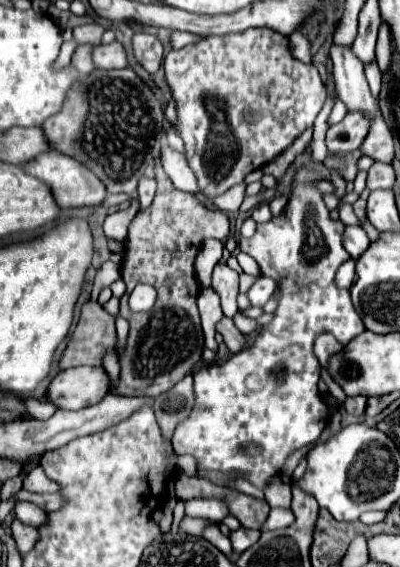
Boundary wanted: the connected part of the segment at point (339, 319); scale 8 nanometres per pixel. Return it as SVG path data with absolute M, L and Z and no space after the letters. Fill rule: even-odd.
M297 172L297 178L293 182L293 196L285 206L283 214L265 224L259 224L253 238L243 238L239 242L241 252L257 260L261 274L277 282L277 310L273 312L273 320L261 328L251 348L231 354L221 364L213 364L195 372L193 410L189 418L179 422L171 440L173 450L177 454L189 454L197 460L199 476L205 476L221 488L229 488L233 480L243 478L255 488L265 490L283 470L285 460L291 452L309 446L319 438L319 434L327 426L329 408L317 390L321 368L317 356L313 354L313 342L317 334L331 332L345 346L349 340L353 340L365 330L359 314L351 304L349 290L335 286L335 274L339 266L349 258L343 248L345 224L341 220L331 220L329 210L323 204L321 194L313 188L313 184L313 172ZM249 444L255 444L261 452L249 454L245 450Z

